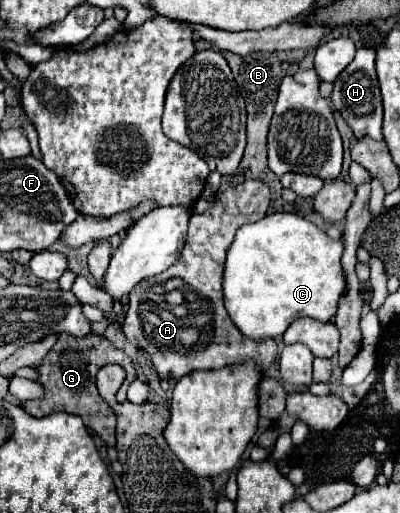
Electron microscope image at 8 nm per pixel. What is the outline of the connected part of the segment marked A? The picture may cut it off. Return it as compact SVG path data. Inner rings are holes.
M246 180L216 194L214 206L208 212L190 216L186 246L176 264L150 280L142 280L142 284L130 292L122 332L136 348L150 354L162 380L180 380L194 370L226 368L246 362L254 362L260 372L266 372L266 368L276 362L276 342L246 340L246 336L234 328L222 302L222 262L234 242L234 234L240 226L266 216L268 204L270 190L258 180ZM172 278L182 280L182 284L178 288L168 288L168 280Z

